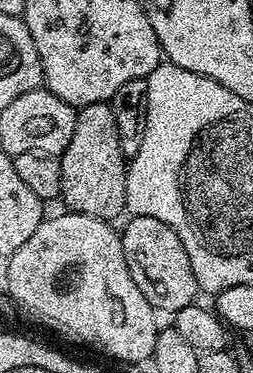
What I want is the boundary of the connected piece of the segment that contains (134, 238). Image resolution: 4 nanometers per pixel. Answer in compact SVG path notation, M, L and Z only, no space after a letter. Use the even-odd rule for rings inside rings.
M130 216L127 221L126 229L123 227L120 232L124 262L128 262L132 282L140 286L140 294L144 294L144 298L148 298L159 313L173 314L195 303L199 299L200 289L196 274L192 274L192 262L188 262L188 250L184 250L184 242L180 242L176 230L160 222L160 218Z

